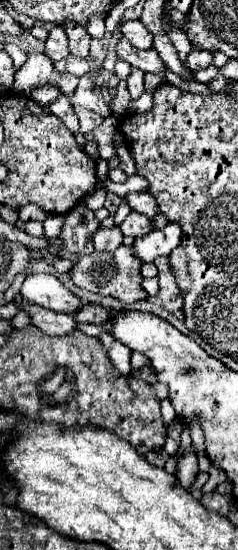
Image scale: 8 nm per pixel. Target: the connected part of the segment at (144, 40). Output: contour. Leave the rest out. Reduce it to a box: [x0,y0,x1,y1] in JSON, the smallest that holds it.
[120,21,152,49]

